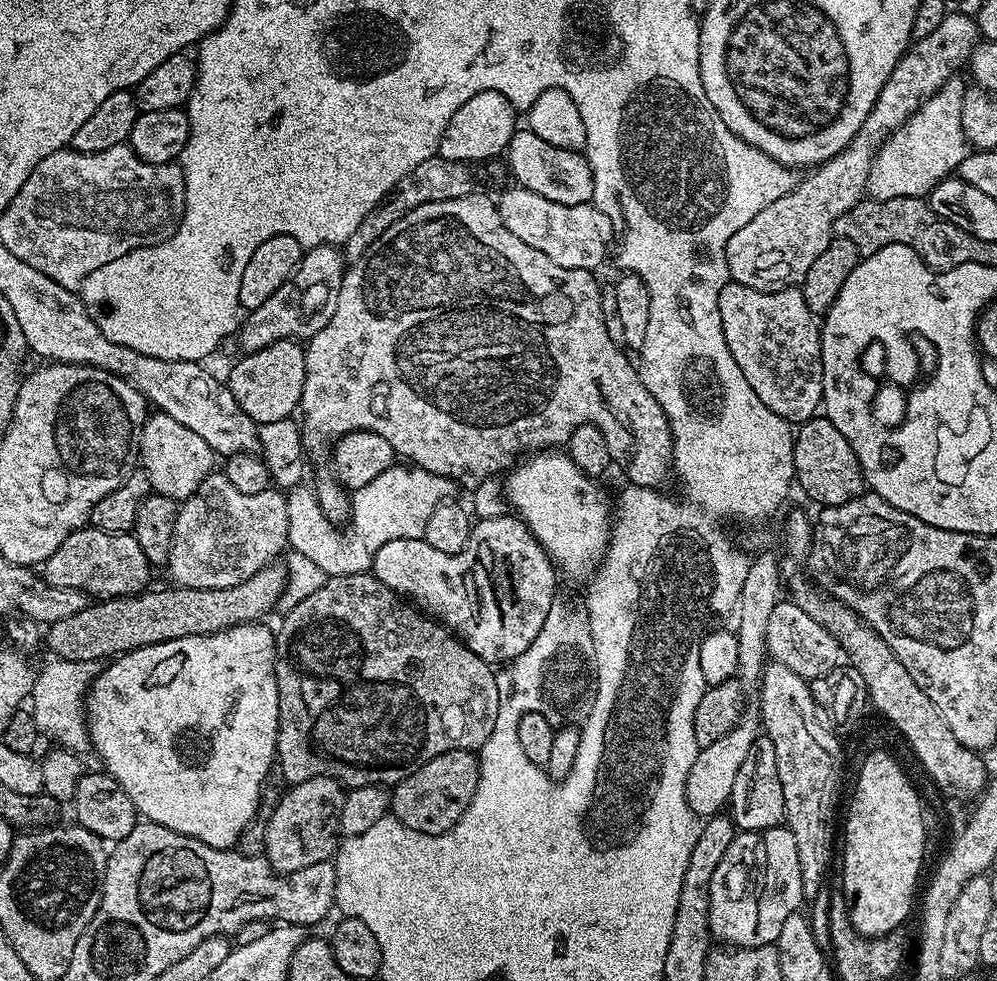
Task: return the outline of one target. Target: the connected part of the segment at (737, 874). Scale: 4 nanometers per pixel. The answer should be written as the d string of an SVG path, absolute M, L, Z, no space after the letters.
M742 832L740 848L729 846L726 854L722 854L720 868L714 870L714 878L710 878L710 924L712 925L713 941L730 948L761 948L767 944L775 945L778 933L782 931L782 925L786 918L797 915L801 911L800 904L805 903L804 891L802 890L802 868L798 866L798 846L794 840L748 840L746 832Z

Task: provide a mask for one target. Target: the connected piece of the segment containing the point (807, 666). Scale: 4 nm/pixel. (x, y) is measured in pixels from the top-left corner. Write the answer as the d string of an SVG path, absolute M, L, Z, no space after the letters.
M781 599L774 606L774 614L770 614L766 626L765 646L767 655L775 663L786 666L786 670L794 670L803 680L812 681L814 678L822 678L822 674L830 674L830 670L841 667L842 649L829 632L802 606L792 603L791 599Z

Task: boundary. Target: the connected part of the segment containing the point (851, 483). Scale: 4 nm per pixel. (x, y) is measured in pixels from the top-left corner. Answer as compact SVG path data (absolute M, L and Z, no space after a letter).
M817 414L795 429L792 453L795 483L798 488L800 484L801 490L816 503L816 506L833 508L850 502L865 491L864 475L850 442L842 438L838 428L828 421L827 416Z

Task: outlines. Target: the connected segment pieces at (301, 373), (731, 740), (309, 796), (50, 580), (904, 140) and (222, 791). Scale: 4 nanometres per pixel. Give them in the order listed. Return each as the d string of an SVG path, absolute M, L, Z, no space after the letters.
M279 340L257 352L241 355L241 360L226 375L228 389L234 394L234 402L250 414L257 426L271 426L274 422L291 417L297 411L302 398L302 386L306 382L305 345L295 340Z
M748 706L740 713L740 720L730 730L730 734L722 734L718 742L702 748L690 766L690 774L686 778L686 798L690 810L701 818L711 818L725 811L732 799L734 778L738 778L738 769L742 767L750 746L754 746L762 721L759 707Z
M315 776L301 784L291 785L289 792L276 804L264 828L262 855L273 872L286 873L306 870L314 862L332 860L338 851L340 811L345 789L333 776Z
M91 526L72 532L42 565L42 579L50 586L85 592L90 598L115 600L117 596L139 596L149 587L153 569L135 535L103 532Z
M959 79L947 80L929 100L921 104L917 112L912 113L910 122L905 122L885 140L880 153L872 161L870 177L870 192L873 197L887 198L889 196L919 196L927 197L940 180L949 179L950 174L959 169L962 158L967 156L970 145L964 139L962 130L962 98L965 85L959 84Z
M260 622L255 626L249 626L246 624L239 624L233 628L227 628L225 632L218 632L214 636L187 636L186 638L178 638L177 640L171 640L170 642L164 642L163 644L155 644L154 646L146 646L145 648L139 648L133 652L126 652L123 656L117 656L111 661L112 668L108 666L101 667L100 673L97 674L96 679L93 680L91 688L87 691L86 697L86 721L88 725L88 734L91 740L91 747L94 752L100 755L103 771L108 775L115 778L118 782L118 786L122 788L130 798L130 802L134 802L137 813L147 823L157 824L158 826L166 826L170 830L174 830L178 834L186 834L190 838L194 838L198 842L206 842L206 846L214 846L215 848L231 849L232 844L240 835L244 832L244 827L251 822L256 816L256 807L260 804L260 791L264 788L264 779L268 776L268 771L273 771L274 761L276 760L276 734L280 729L280 715L278 714L278 686L276 683L276 632L273 629L267 628L267 623Z

